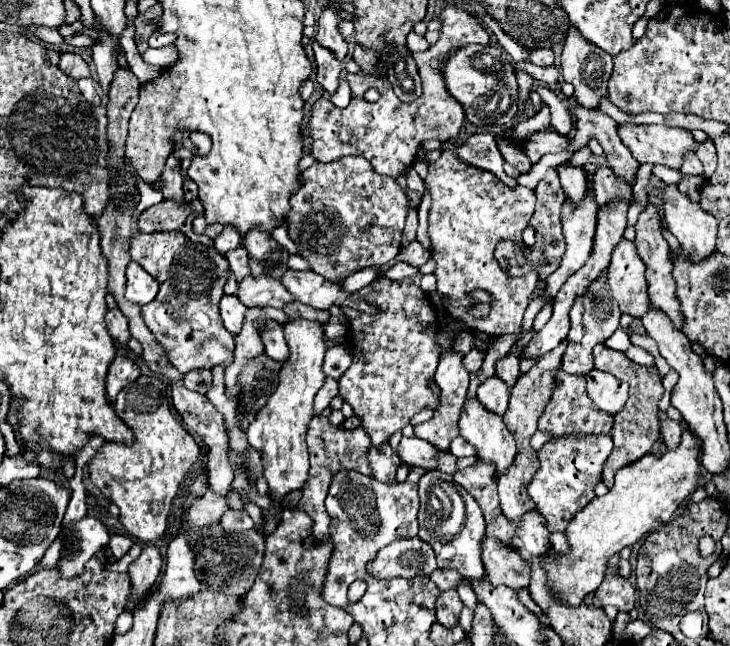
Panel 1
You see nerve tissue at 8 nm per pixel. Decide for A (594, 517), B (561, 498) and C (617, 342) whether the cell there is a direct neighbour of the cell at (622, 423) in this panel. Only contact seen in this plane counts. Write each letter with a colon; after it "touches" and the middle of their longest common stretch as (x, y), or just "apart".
A: touches (621, 468)
B: touches (607, 456)
C: touches (612, 348)

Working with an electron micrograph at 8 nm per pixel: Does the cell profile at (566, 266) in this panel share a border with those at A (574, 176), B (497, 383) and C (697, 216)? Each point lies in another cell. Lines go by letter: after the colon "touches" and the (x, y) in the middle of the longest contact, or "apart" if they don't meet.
A: touches (579, 202)
B: apart
C: apart

